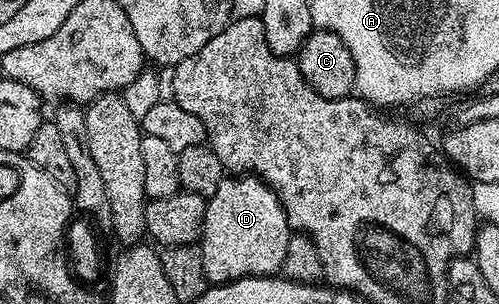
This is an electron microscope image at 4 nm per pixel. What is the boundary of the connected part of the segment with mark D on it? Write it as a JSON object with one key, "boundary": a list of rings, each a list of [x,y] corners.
{"boundary":[[[228,175],[222,183],[218,183],[218,191],[214,191],[212,197],[207,198],[208,206],[206,207],[206,219],[202,227],[202,235],[199,239],[199,247],[202,251],[202,267],[206,267],[206,279],[212,285],[225,285],[227,281],[237,281],[243,277],[270,277],[279,274],[284,267],[286,259],[286,247],[288,241],[292,238],[293,230],[288,223],[288,216],[282,206],[280,200],[276,197],[276,193],[264,181],[258,177],[251,175]]]}

